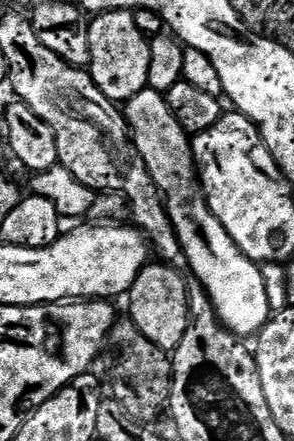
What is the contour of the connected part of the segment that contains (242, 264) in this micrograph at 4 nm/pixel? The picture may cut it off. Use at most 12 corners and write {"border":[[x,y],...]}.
{"border":[[150,88],[124,102],[196,284],[242,339],[271,316],[261,265],[205,202],[190,134]]}

